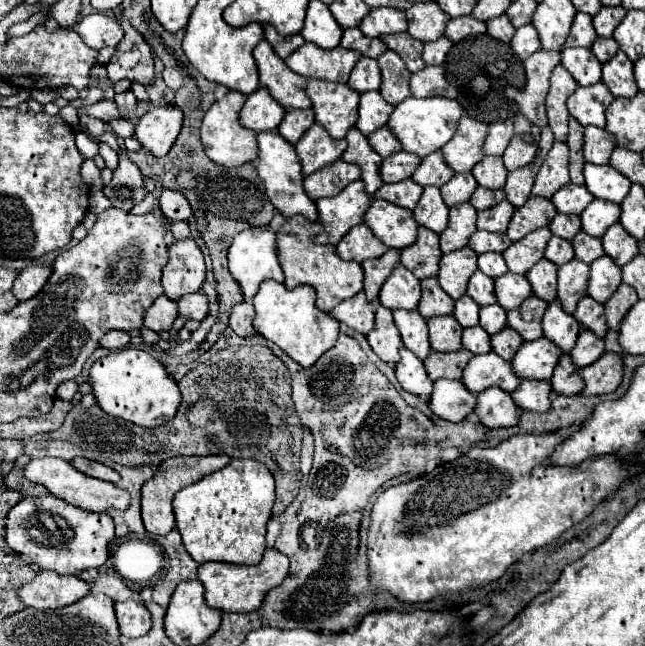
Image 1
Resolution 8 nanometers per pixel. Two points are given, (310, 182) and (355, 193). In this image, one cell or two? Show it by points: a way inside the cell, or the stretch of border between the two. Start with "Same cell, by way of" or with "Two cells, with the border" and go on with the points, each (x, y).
Two cells, with the border (315, 201), (317, 199), (334, 197), (341, 193), (347, 185), (360, 180)

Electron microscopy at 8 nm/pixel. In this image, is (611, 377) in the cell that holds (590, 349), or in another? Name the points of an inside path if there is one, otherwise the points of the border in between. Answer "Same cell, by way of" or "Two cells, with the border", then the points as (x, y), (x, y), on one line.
Two cells, with the border (580, 368), (587, 367), (587, 365), (591, 365), (591, 363), (594, 363), (597, 359), (599, 359), (599, 357), (601, 357), (603, 353), (606, 353)

